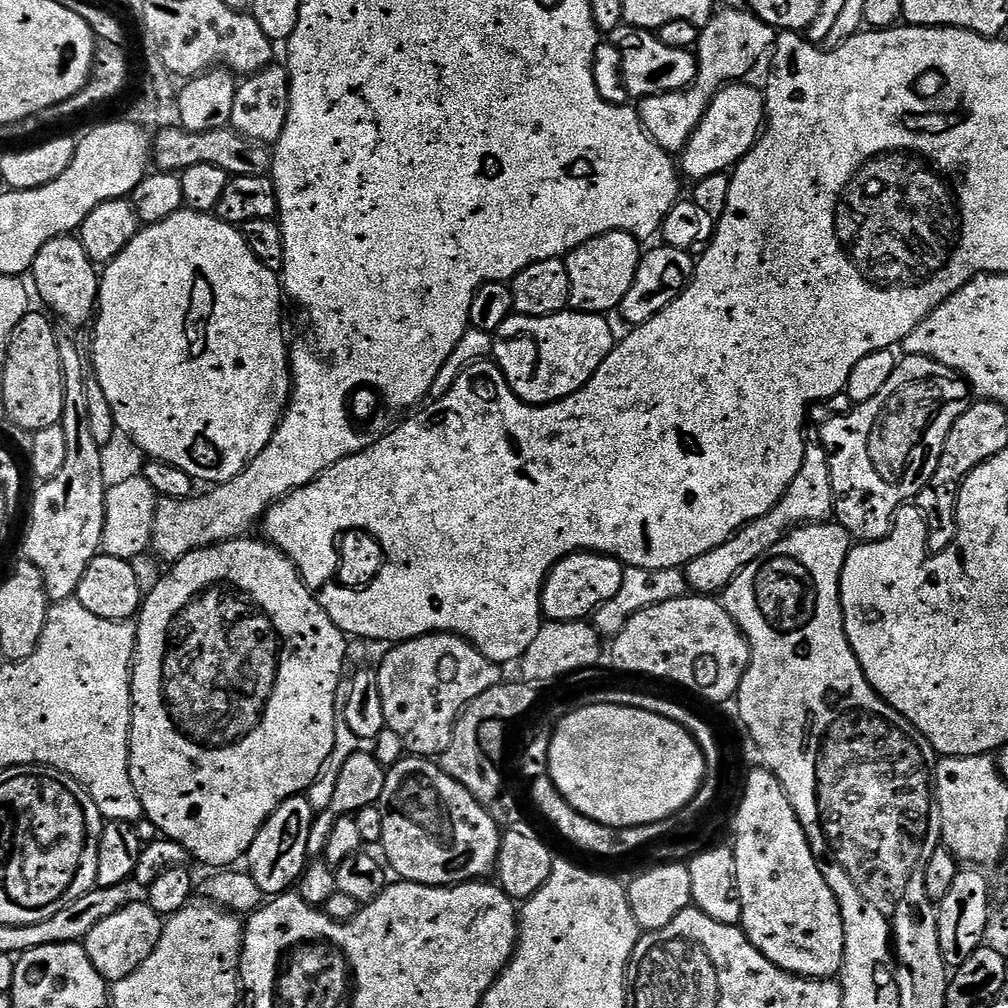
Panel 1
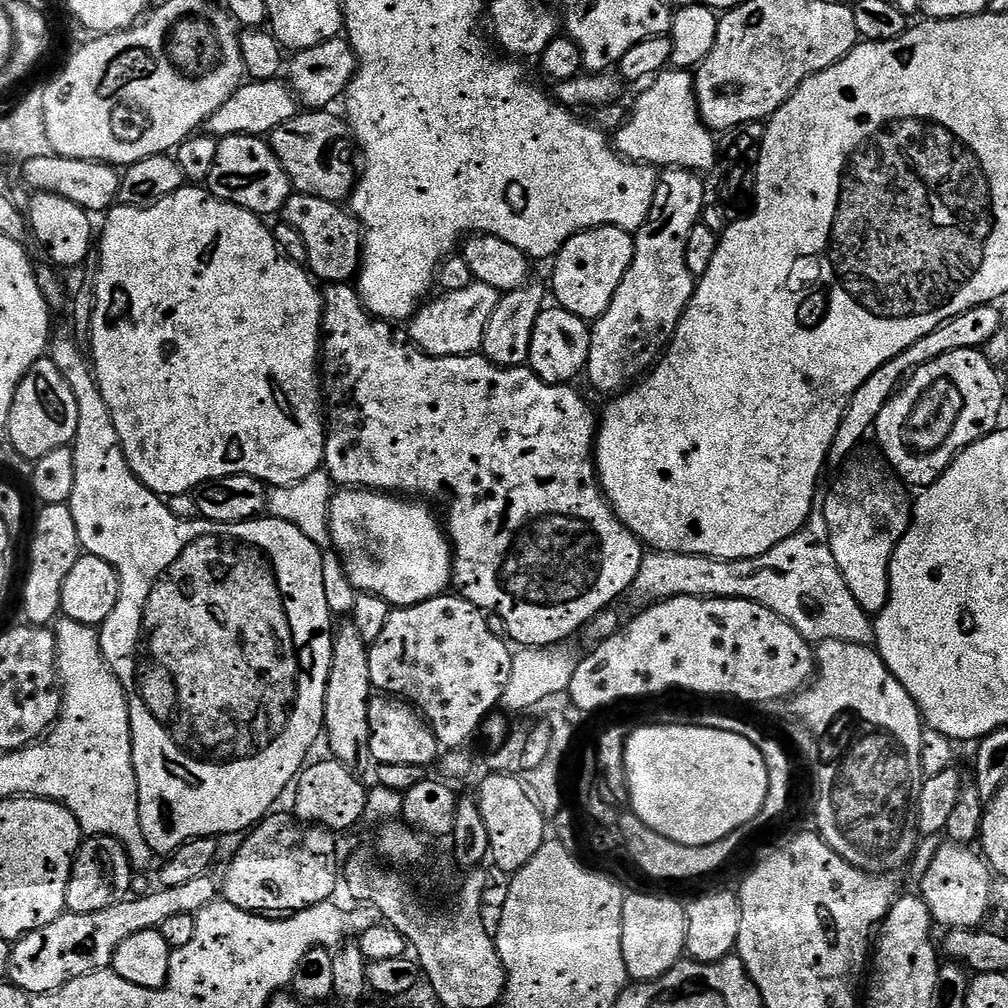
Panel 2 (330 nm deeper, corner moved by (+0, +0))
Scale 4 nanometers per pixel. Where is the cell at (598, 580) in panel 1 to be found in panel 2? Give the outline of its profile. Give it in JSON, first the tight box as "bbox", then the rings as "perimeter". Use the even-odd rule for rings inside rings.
{"bbox":[322,283,646,648],"perimeter":[[[351,283],[330,284],[323,289],[324,298],[324,323],[322,325],[322,392],[326,397],[326,439],[324,442],[324,463],[328,477],[332,480],[333,485],[347,486],[352,490],[371,490],[385,494],[399,494],[404,498],[419,498],[424,502],[431,502],[433,505],[440,504],[444,500],[444,508],[448,511],[448,524],[446,520],[446,535],[451,543],[454,553],[454,588],[459,595],[465,600],[469,600],[475,608],[480,609],[485,614],[497,616],[504,623],[504,628],[508,631],[507,639],[513,645],[520,648],[550,648],[553,646],[563,645],[563,640],[568,640],[576,631],[583,629],[589,624],[599,612],[611,609],[612,604],[620,595],[627,593],[631,589],[634,578],[638,578],[638,566],[642,566],[642,558],[646,555],[645,545],[631,530],[616,517],[616,511],[608,505],[608,499],[605,498],[604,492],[600,489],[600,478],[596,475],[596,458],[594,449],[596,447],[596,433],[598,431],[597,413],[592,413],[592,408],[572,389],[568,384],[548,384],[541,380],[531,367],[523,368],[501,368],[498,364],[491,364],[483,354],[473,354],[471,356],[429,356],[423,352],[417,344],[412,342],[412,337],[403,327],[387,320],[381,320],[372,315],[364,306],[360,293]]]}

